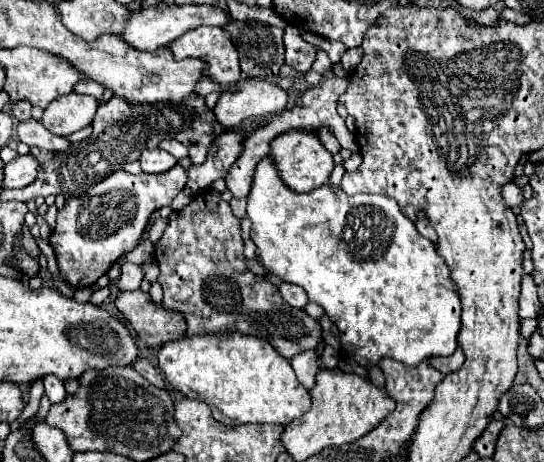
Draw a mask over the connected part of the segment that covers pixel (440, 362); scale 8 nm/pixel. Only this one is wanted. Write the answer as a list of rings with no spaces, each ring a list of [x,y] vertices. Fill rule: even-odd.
[[[457,347],[453,355],[449,355],[449,357],[433,357],[433,361],[429,361],[429,363],[431,363],[435,369],[441,369],[441,373],[449,375],[449,373],[453,373],[453,371],[461,369],[463,361],[465,361],[463,351]]]

